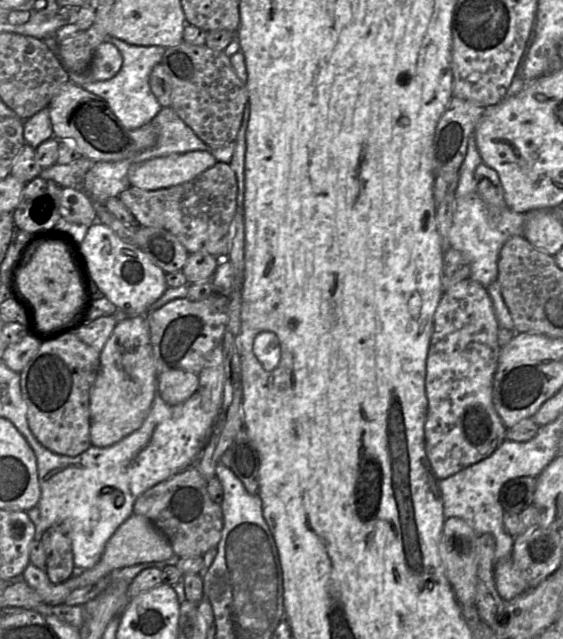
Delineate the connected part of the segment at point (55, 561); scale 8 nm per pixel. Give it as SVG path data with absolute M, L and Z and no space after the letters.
M52 526L42 535L46 554L45 572L52 584L60 584L75 574L72 543L65 526Z

